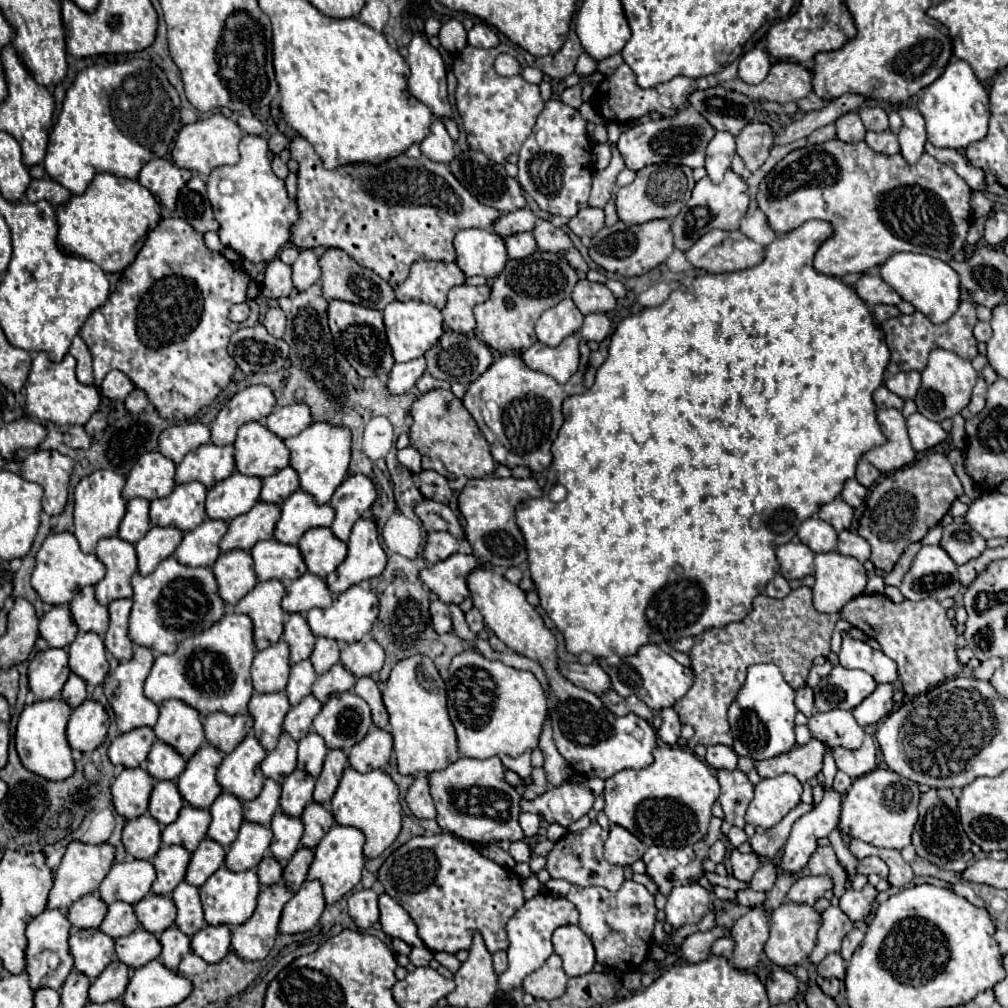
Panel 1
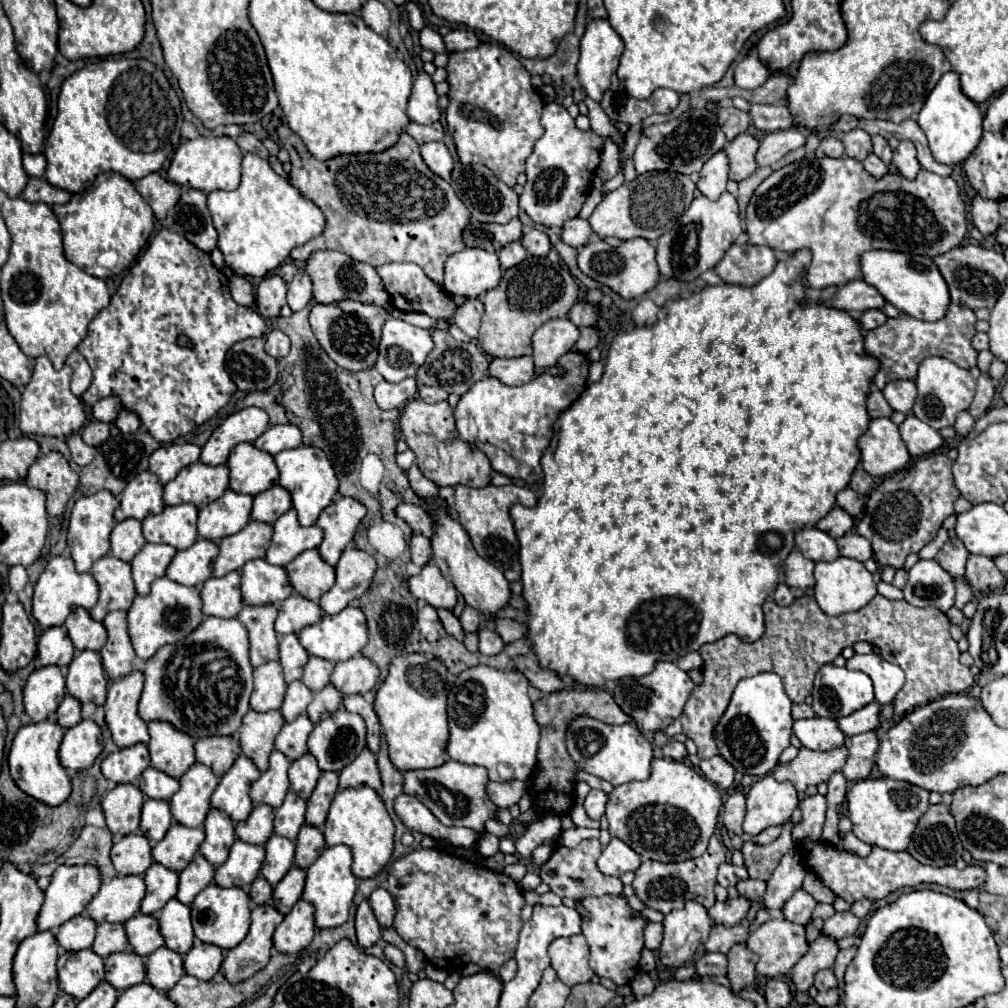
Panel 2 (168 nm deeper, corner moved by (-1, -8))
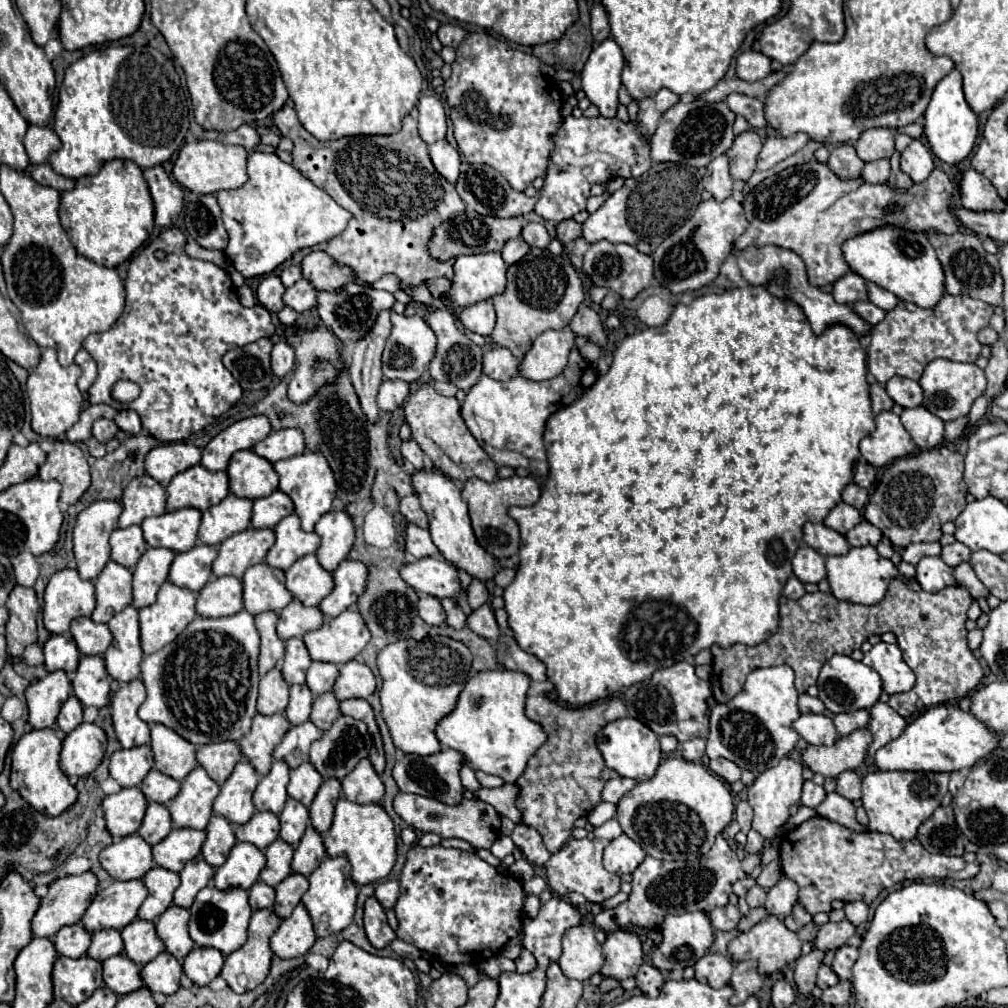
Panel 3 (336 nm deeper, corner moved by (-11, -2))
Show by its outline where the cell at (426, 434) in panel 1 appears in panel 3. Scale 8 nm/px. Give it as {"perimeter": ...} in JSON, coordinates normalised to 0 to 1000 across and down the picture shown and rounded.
{"perimeter":[[[420,381],[414,389],[410,389],[404,395],[402,417],[408,423],[408,433],[416,438],[418,446],[426,452],[428,460],[434,462],[445,474],[459,478],[465,474],[477,474],[481,478],[489,478],[493,474],[493,462],[461,423],[455,411],[453,395],[438,393],[430,387],[428,381]]]}

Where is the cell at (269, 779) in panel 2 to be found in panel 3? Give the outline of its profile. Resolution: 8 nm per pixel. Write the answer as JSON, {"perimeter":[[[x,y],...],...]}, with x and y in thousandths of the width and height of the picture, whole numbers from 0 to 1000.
{"perimeter":[[[281,754],[269,758],[269,766],[257,774],[255,784],[251,788],[253,804],[269,806],[273,810],[279,808],[285,796],[285,776],[287,776],[287,762]]]}

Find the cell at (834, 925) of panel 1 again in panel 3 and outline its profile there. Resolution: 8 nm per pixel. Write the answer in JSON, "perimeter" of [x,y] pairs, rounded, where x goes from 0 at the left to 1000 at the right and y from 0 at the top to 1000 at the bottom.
{"perimeter":[[[805,942],[801,948],[795,948],[789,956],[789,976],[793,986],[805,986],[805,982],[809,980],[809,972],[811,972],[811,962],[816,954],[816,946],[814,942]]]}

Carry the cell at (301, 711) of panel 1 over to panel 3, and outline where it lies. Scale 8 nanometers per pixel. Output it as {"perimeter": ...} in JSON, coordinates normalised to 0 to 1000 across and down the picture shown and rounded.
{"perimeter":[[[301,716],[297,720],[291,720],[283,732],[277,736],[277,740],[271,744],[273,754],[283,754],[289,764],[299,760],[301,756],[307,756],[307,740],[318,732],[318,724],[311,716]]]}

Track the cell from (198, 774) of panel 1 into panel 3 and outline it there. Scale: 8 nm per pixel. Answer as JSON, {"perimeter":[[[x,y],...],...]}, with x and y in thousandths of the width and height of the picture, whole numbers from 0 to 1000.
{"perimeter":[[[199,760],[189,764],[180,776],[178,788],[168,798],[172,817],[176,821],[203,823],[211,808],[211,794],[215,788],[217,778],[213,778]]]}

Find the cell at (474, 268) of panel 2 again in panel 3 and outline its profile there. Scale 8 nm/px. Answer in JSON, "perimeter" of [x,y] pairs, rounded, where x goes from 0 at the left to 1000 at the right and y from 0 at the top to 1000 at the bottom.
{"perimeter":[[[497,252],[453,254],[445,290],[438,296],[443,306],[461,306],[485,298],[501,288],[501,260]]]}

